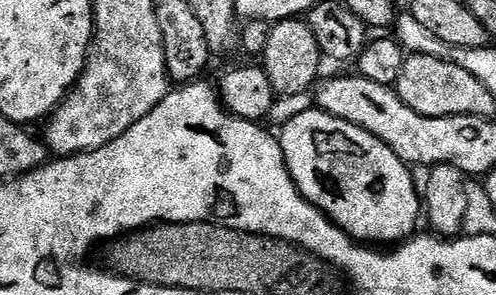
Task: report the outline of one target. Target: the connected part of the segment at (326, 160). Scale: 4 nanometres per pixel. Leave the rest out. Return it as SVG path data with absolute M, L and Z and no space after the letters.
M311 108L281 127L280 141L295 188L351 238L362 244L401 244L417 231L414 229L418 226L418 217L423 217L424 202L420 191L414 186L411 167L402 162L400 156L388 148L388 144L364 132L364 128L348 124L348 120L340 120L320 109Z

